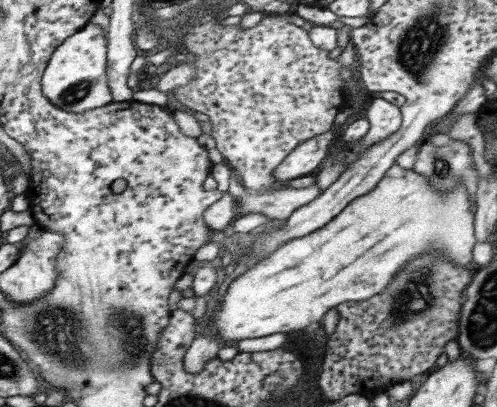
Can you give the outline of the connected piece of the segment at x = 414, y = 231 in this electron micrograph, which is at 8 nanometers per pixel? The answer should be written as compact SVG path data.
M396 163L374 190L356 198L323 229L292 239L267 259L259 260L254 266L249 264L248 270L228 285L221 298L223 301L214 306L212 321L206 323L216 328L219 336L226 341L266 337L275 333L292 334L308 329L312 323L322 323L329 311L343 303L364 301L386 291L396 273L424 251L438 249L450 261L468 267L474 245L474 215L470 205L464 182L443 194L425 175Z

